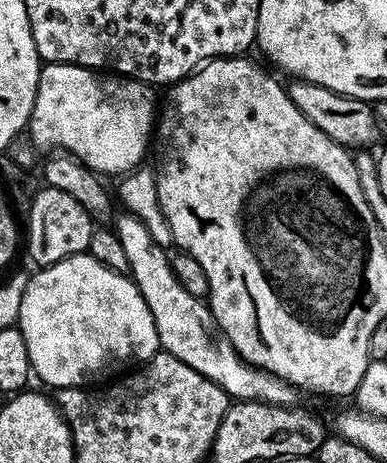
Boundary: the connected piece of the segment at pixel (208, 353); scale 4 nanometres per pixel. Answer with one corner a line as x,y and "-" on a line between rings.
130,213
116,214
113,219
113,230
121,237
121,245
125,249
125,257
129,257
127,271
135,280
141,297
145,297
145,305
149,305
149,313
153,313
155,328
159,334
160,348
166,354
177,357
185,365
189,365
197,373
212,379
217,386
223,388
228,396
239,401
262,401
291,405
296,402
296,388
279,380
268,372
244,363
235,351
235,346
227,340
217,321
211,316
210,306
204,300
193,297
171,268
171,255
162,243
153,241
153,235
145,225

